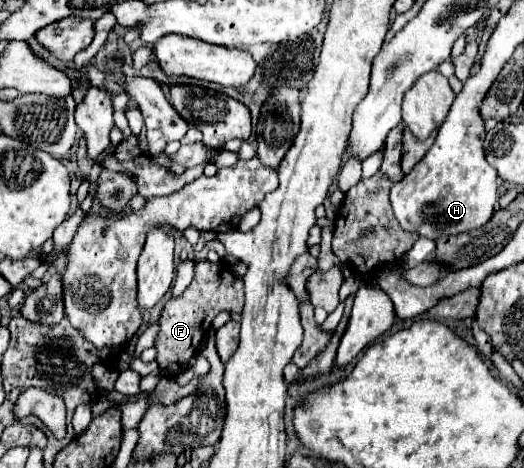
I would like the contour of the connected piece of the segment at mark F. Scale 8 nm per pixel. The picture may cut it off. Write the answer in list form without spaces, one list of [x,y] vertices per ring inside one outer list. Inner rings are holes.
[[[200,261],[196,265],[196,273],[192,283],[186,287],[186,291],[178,299],[170,299],[164,305],[162,317],[160,317],[160,333],[156,337],[156,349],[160,363],[160,369],[164,369],[168,375],[178,375],[186,369],[192,355],[196,355],[198,347],[202,345],[204,333],[210,329],[212,319],[218,315],[218,311],[238,311],[244,303],[244,287],[242,279],[232,275],[232,271],[224,263],[210,263]]]

